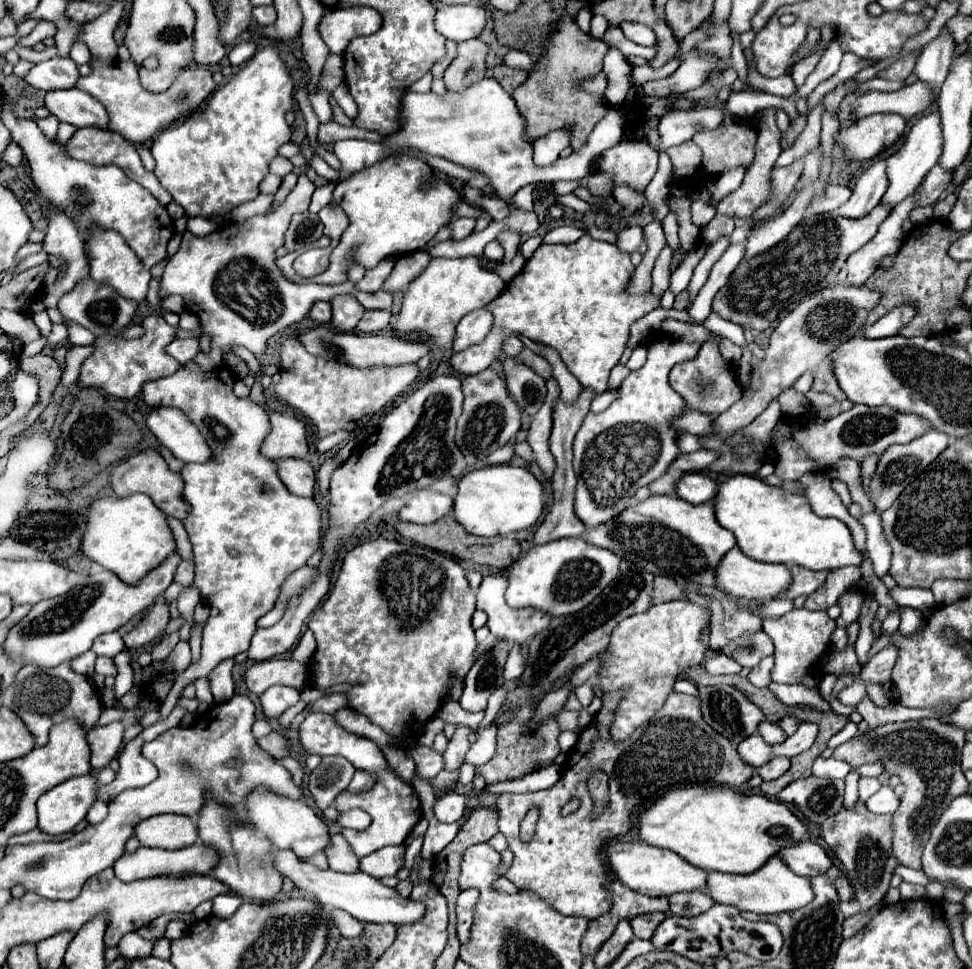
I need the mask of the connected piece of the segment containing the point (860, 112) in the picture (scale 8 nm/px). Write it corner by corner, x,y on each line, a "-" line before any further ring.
916,81
894,93
852,93
838,109
838,121
856,121
872,113
896,113
906,119
926,111
932,103
926,85

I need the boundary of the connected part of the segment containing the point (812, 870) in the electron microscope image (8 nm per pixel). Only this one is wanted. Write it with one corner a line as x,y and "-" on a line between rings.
802,841
802,845
790,845
790,849
780,849
778,857
782,857
782,861
786,861
786,865
794,873
804,877
826,873
826,869
832,865
824,849
812,841

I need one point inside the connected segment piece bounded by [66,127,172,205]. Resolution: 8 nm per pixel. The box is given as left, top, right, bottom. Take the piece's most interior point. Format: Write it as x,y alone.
97,147

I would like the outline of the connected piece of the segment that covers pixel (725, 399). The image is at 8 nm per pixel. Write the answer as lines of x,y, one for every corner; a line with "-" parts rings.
704,343
694,359
674,365
674,369
670,371
670,385
678,395
684,397
690,409
710,413
710,415
718,415
726,411
734,401
742,397
742,387
738,383
736,369
734,365
730,367
730,363
722,359
716,343

